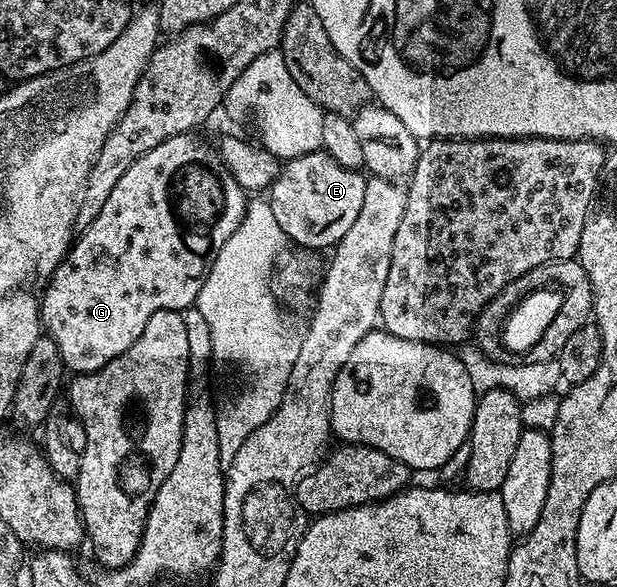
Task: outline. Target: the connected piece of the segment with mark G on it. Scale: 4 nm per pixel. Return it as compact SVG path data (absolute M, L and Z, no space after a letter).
M188 133L169 137L156 148L133 161L133 165L130 165L129 169L121 174L121 179L117 181L112 193L106 198L101 213L97 213L97 217L88 227L82 228L80 235L83 236L80 239L78 236L72 242L67 258L60 261L59 268L51 274L50 279L46 280L47 292L41 295L41 327L48 337L57 341L61 361L68 372L88 375L90 371L96 371L109 365L109 361L113 361L113 357L121 357L121 353L125 353L125 349L129 349L129 345L133 345L133 341L137 341L137 337L141 337L141 332L144 331L153 312L169 309L182 313L192 306L195 298L201 293L203 279L207 276L207 271L217 257L221 245L225 245L225 241L229 241L229 237L233 237L237 225L241 225L241 221L249 214L248 192L244 191L243 186L236 181L233 173L229 173L218 150L212 144L210 147L205 140L198 139L197 135Z

